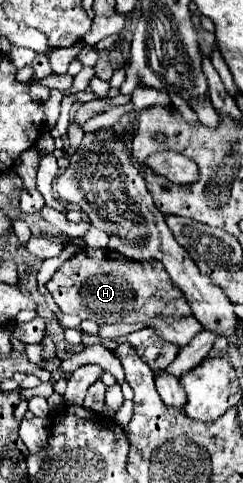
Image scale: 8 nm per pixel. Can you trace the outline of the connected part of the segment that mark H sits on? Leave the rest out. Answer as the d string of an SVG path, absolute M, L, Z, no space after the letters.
M81 249L53 275L47 283L57 307L67 315L131 315L137 321L153 327L155 333L179 347L191 341L203 327L191 315L187 299L177 291L161 263L141 265L111 249Z

